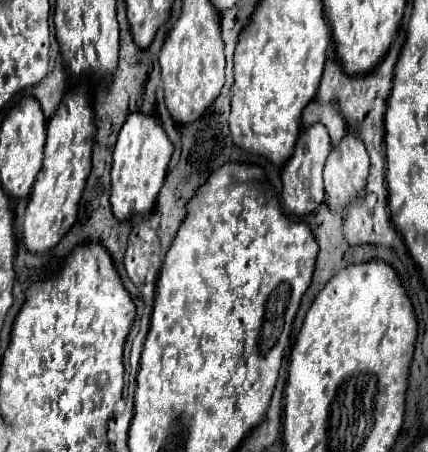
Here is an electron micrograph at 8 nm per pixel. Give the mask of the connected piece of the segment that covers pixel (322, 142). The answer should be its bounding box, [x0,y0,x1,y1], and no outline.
[281,123,331,213]

